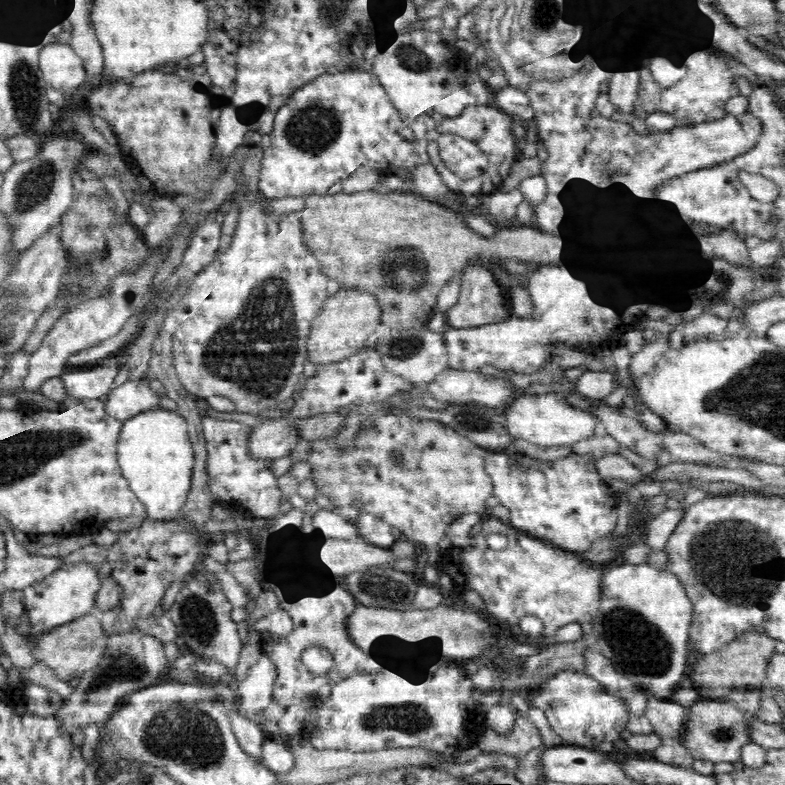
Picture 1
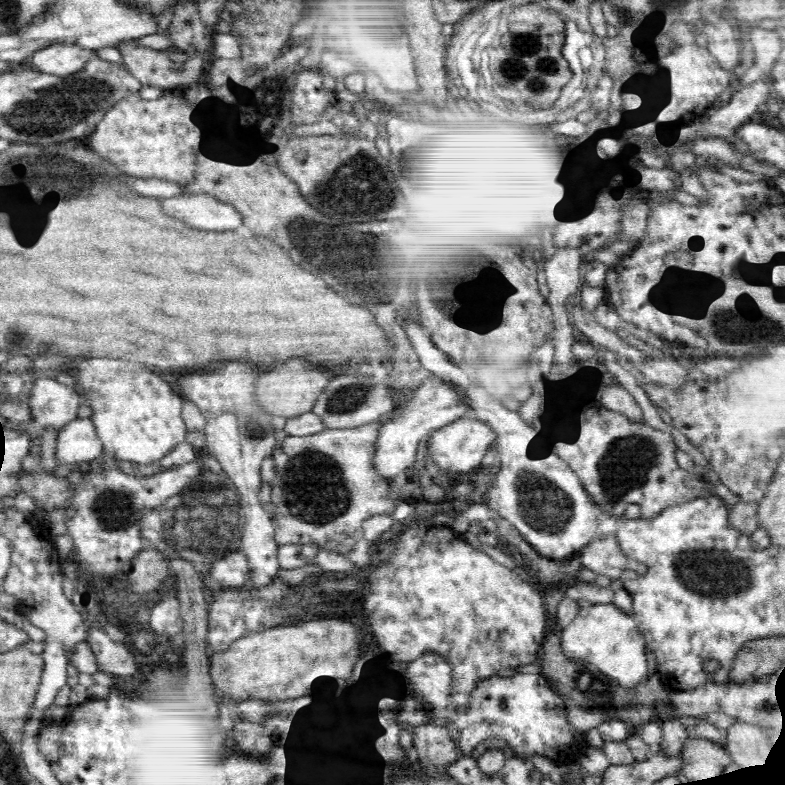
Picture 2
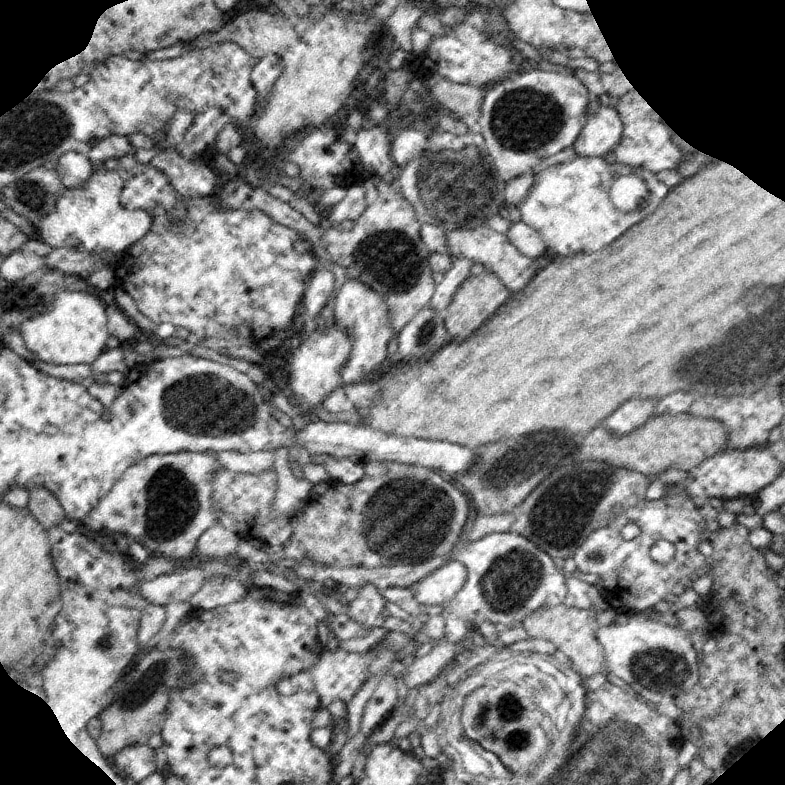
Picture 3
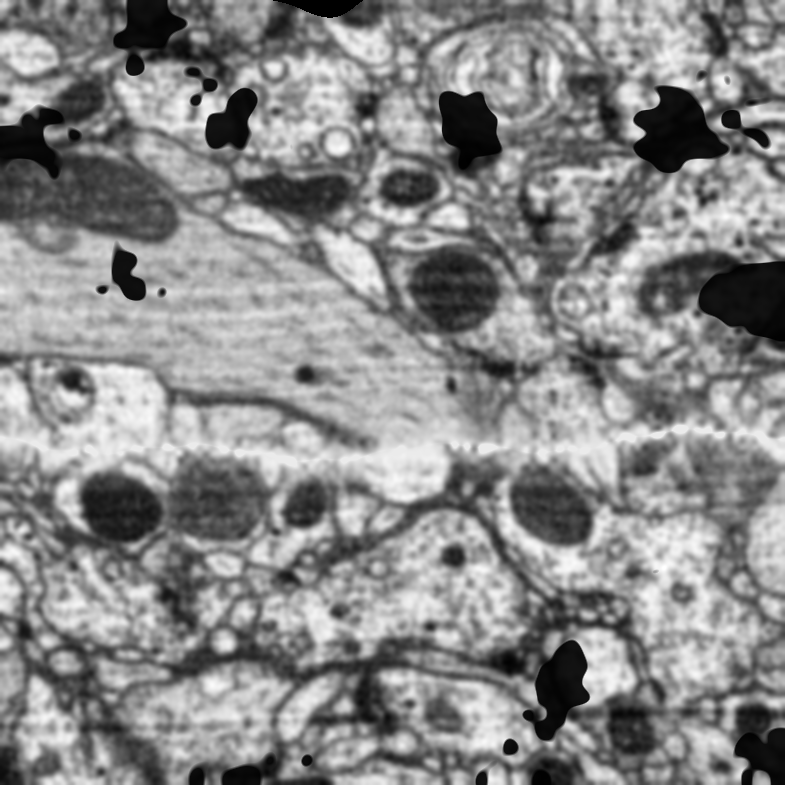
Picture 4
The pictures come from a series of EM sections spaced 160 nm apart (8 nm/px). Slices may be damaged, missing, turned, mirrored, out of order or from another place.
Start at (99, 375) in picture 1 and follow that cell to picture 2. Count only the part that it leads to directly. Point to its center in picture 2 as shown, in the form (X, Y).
(53, 404)

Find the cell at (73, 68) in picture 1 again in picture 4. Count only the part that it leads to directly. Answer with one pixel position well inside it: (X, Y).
(30, 54)

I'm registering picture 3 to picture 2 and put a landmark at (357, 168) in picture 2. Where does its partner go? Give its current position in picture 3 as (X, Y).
(567, 538)

